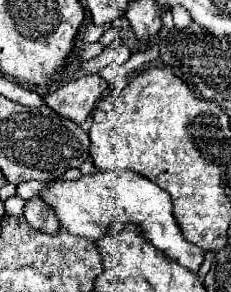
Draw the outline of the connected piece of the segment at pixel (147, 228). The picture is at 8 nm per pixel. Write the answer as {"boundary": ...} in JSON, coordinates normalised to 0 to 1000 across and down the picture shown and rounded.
{"boundary":[[[416,589],[355,603],[338,623],[294,616],[242,616],[208,623],[208,644],[173,664],[199,678],[199,699],[234,712],[260,774],[303,788],[329,808],[433,822],[459,808],[459,795],[494,774],[554,774],[597,767],[615,788],[606,801],[623,822],[658,829],[667,849],[684,849],[727,890],[771,897],[779,911],[814,918],[823,932],[857,938],[874,897],[883,897],[883,856],[848,836],[823,836],[779,801],[779,781],[745,740],[745,692],[736,671],[649,623],[641,610],[597,603],[589,589]]]}

